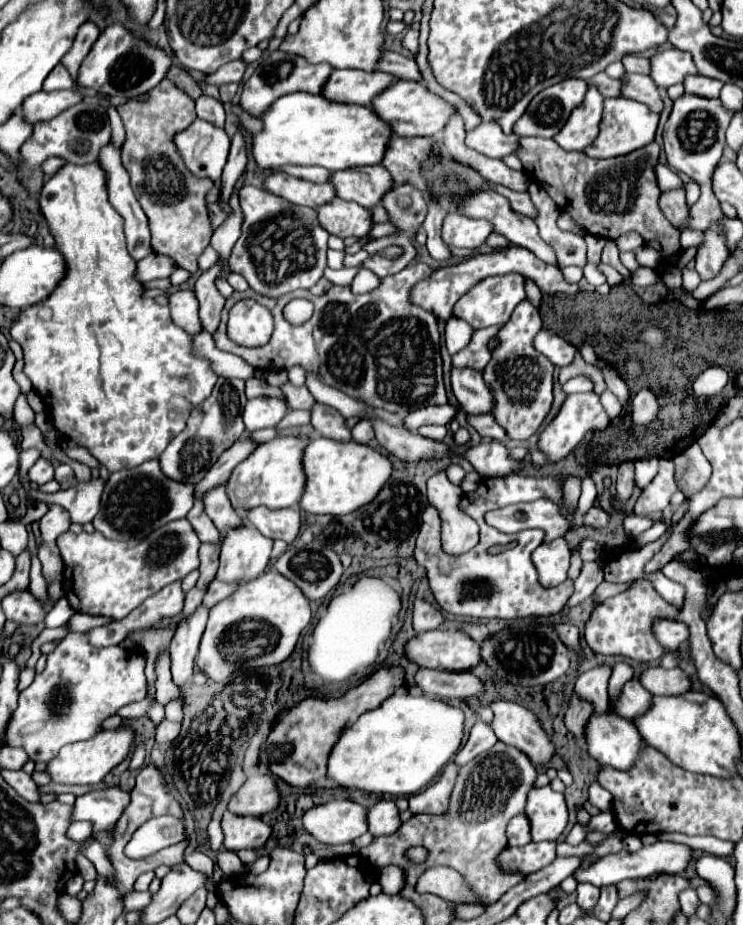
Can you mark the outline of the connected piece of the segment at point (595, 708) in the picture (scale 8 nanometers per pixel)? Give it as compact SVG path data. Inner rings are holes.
M598 665L586 673L582 673L574 685L574 693L592 705L592 715L602 715L608 711L608 677L610 665Z

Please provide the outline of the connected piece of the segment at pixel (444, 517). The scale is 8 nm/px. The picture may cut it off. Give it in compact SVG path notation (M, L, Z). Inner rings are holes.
M436 473L428 481L428 505L432 505L442 521L442 549L448 555L462 555L478 545L478 525L474 519L470 519L462 509L460 509L460 499L462 499L462 489L452 485L446 477L446 473Z

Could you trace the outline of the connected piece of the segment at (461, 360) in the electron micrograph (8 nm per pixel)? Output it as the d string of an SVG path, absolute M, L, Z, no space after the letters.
M488 327L488 329L476 329L472 333L470 343L458 351L452 357L452 365L456 367L476 367L478 371L482 371L486 367L486 363L490 361L490 349L488 349L488 341L498 333L500 327Z

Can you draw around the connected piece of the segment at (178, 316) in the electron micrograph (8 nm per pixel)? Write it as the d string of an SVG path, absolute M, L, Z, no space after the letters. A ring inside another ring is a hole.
M174 291L170 295L168 307L172 311L174 323L180 323L182 329L190 331L192 335L198 335L204 331L198 315L198 299L192 291Z

